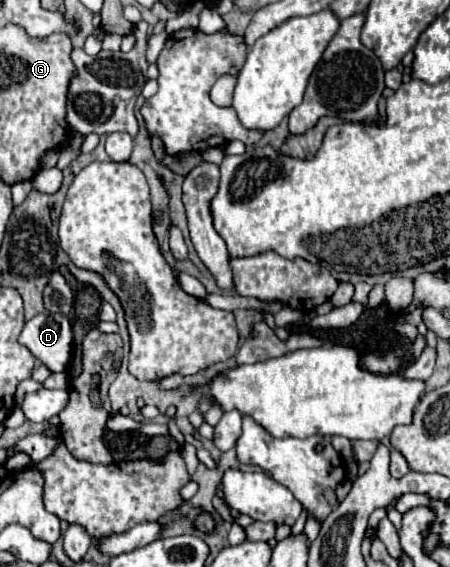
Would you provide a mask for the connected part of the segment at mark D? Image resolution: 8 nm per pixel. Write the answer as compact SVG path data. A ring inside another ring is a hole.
M40 313L26 321L20 343L26 345L36 359L50 367L52 373L64 373L72 355L72 325L60 313Z

